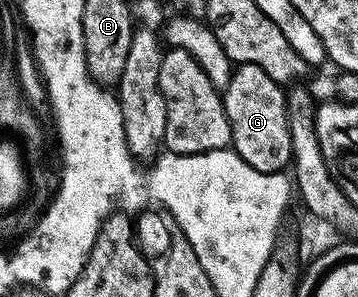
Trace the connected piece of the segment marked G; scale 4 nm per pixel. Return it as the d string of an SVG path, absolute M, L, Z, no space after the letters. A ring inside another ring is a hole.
M237 65L227 83L227 87L223 90L225 114L229 120L231 135L233 136L231 148L248 165L255 167L255 171L279 173L293 160L289 116L287 115L287 103L285 102L286 96L286 90L277 85L275 79L271 79L271 75L267 75L267 71L263 71L263 67L255 67L254 65Z

